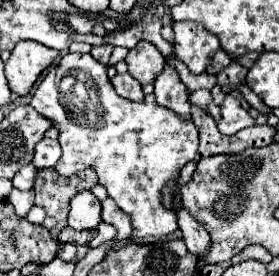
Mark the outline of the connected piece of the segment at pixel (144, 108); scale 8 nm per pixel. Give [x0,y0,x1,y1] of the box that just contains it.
[30,53,198,241]

